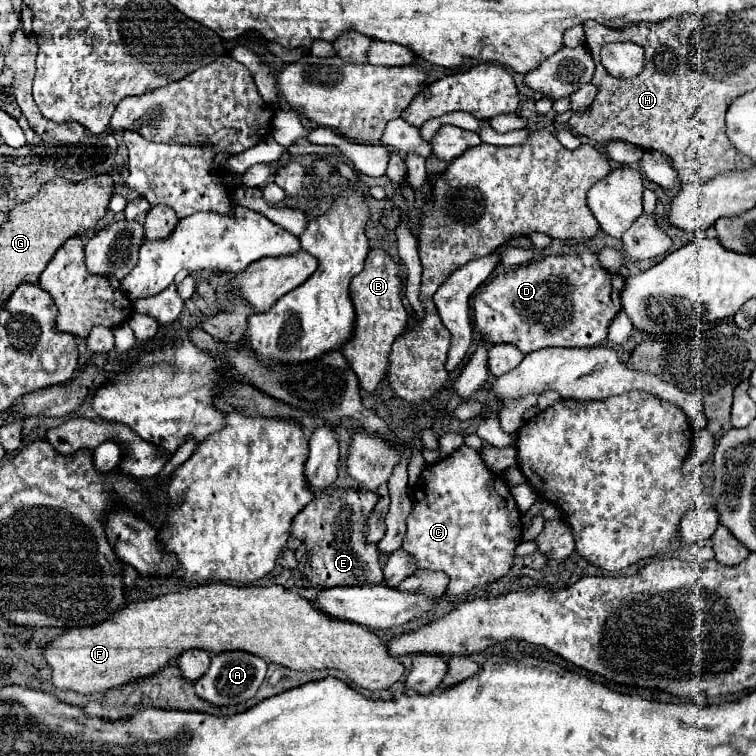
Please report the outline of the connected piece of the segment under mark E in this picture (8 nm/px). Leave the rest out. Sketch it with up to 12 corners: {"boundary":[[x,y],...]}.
{"boundary":[[375,492],[317,494],[291,534],[313,586],[383,584]]}

